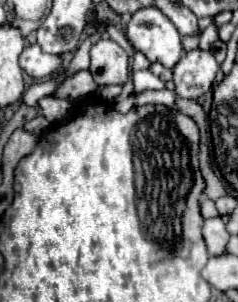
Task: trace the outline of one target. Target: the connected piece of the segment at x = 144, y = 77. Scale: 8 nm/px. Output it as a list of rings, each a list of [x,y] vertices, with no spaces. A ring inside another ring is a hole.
[[[134,70],[132,82],[134,82],[134,94],[142,94],[144,90],[162,90],[164,88],[164,82],[158,76],[154,76],[150,70]]]

